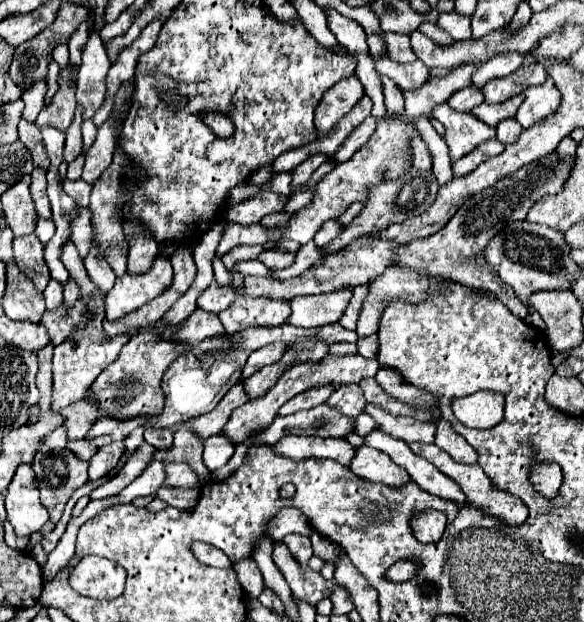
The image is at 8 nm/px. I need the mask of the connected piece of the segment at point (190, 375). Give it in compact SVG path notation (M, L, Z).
M338 322L330 324L330 326L322 326L322 328L314 328L314 330L304 330L304 328L296 328L290 324L282 324L282 326L274 326L274 328L256 328L256 330L244 330L244 334L238 334L236 338L228 336L228 338L208 338L208 342L200 342L196 344L188 354L180 354L180 358L176 358L176 362L168 368L168 372L162 378L162 388L166 394L166 406L164 412L156 418L128 418L128 420L118 420L118 418L100 418L100 422L96 422L96 426L92 426L92 430L114 430L108 434L98 434L98 432L90 432L88 440L92 440L96 446L104 446L110 444L114 440L124 440L136 426L144 426L144 428L172 428L172 426L180 426L182 422L188 422L190 418L196 418L200 414L206 414L210 410L214 410L214 406L226 396L226 392L240 382L242 376L242 368L248 360L248 356L272 342L296 342L298 338L322 338L326 344L336 344L336 342L358 342L358 334L352 330L342 328Z

